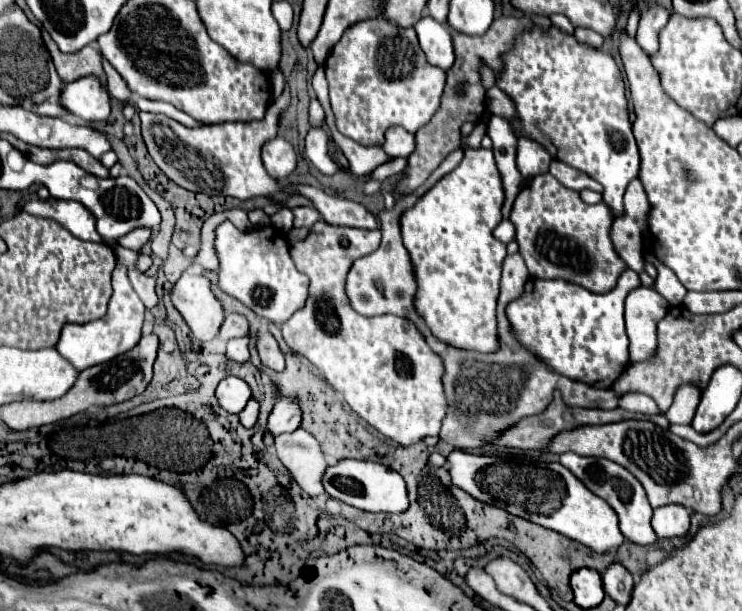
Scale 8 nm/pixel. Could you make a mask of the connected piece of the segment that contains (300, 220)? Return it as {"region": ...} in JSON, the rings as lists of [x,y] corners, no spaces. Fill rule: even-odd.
{"region":[[[307,206],[293,208],[293,214],[295,214],[295,226],[313,226],[321,218],[315,208],[307,208]]]}

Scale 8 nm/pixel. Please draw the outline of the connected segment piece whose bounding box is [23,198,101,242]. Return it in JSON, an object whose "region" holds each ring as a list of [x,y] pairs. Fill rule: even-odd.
{"region":[[[55,198],[29,200],[23,204],[23,210],[35,216],[43,216],[43,218],[51,218],[59,222],[63,228],[67,228],[77,238],[101,242],[95,230],[95,218],[79,202],[73,202],[73,200],[65,202],[65,200],[55,200]]]}

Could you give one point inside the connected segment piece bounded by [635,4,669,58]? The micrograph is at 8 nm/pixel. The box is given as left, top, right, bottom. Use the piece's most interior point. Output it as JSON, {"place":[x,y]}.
{"place":[654,19]}

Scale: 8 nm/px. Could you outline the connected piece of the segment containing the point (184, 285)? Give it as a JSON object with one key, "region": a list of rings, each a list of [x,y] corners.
{"region":[[[183,272],[169,294],[173,306],[179,310],[197,340],[207,342],[217,336],[225,314],[203,274]]]}

